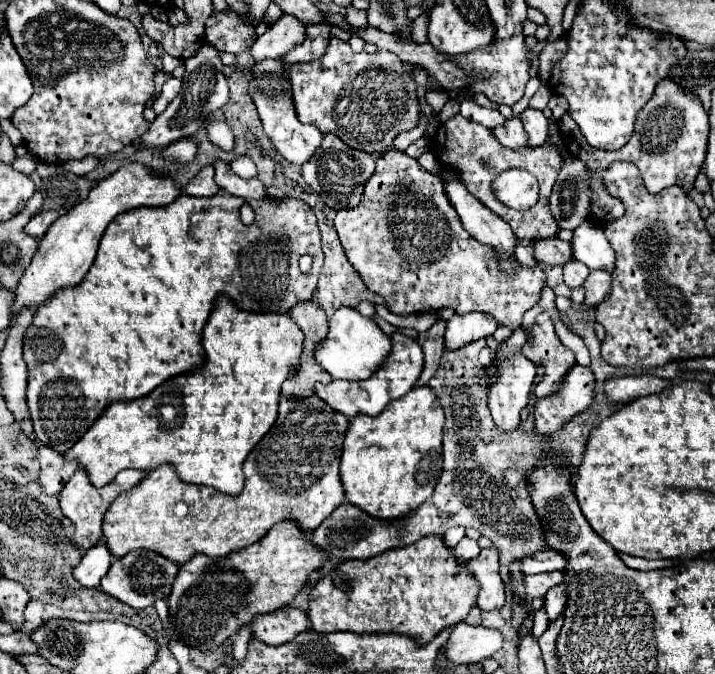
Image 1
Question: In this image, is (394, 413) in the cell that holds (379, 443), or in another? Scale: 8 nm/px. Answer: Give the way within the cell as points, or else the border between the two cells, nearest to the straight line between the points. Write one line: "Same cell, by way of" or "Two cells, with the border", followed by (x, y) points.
Same cell, by way of (383, 426)

